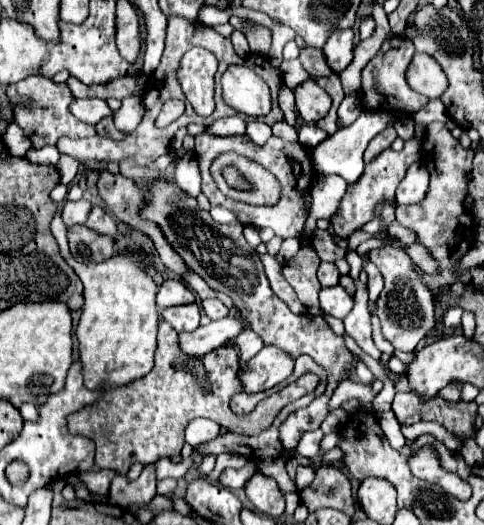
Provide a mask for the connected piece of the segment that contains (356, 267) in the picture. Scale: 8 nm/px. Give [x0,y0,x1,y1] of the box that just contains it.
[341,240,363,278]

